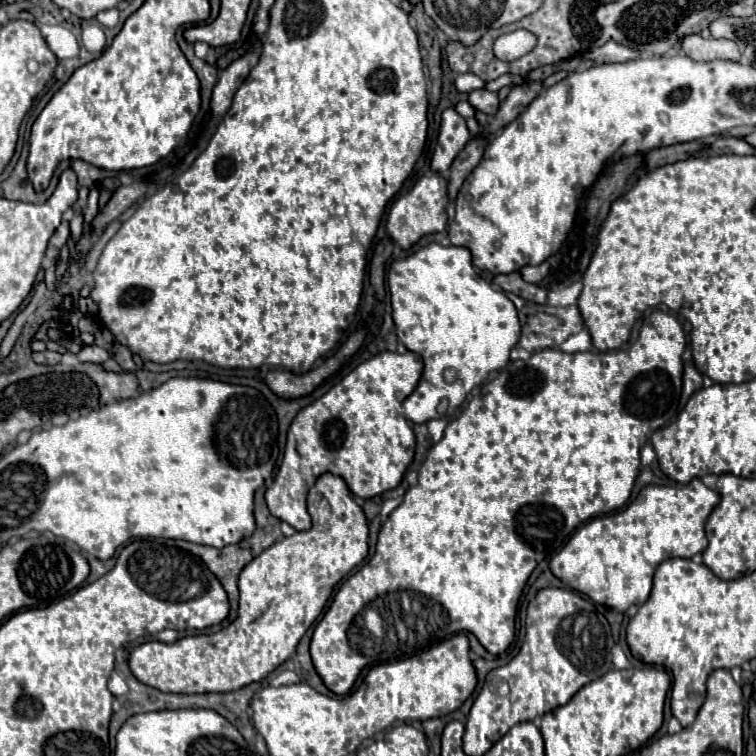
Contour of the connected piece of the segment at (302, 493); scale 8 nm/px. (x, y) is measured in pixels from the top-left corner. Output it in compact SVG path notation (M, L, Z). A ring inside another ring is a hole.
M407 351L405 355L379 353L369 361L363 361L359 367L355 367L341 383L331 387L323 397L303 407L293 419L289 429L291 439L295 439L295 451L299 455L299 461L281 463L277 477L273 479L271 487L265 491L265 501L269 511L277 519L289 523L293 529L307 531L311 527L311 517L305 505L305 497L321 473L339 475L341 479L345 479L351 493L363 499L395 489L405 475L407 465L413 461L413 451L415 451L415 435L407 419L401 415L401 403L417 387L421 373L423 373L423 361L419 355L411 351Z

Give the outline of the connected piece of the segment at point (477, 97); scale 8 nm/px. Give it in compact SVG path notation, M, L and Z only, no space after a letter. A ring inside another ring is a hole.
M479 89L479 91L469 93L469 103L475 109L479 109L479 111L483 111L487 115L495 115L495 111L499 107L499 97L497 97L497 93L491 93L487 89Z

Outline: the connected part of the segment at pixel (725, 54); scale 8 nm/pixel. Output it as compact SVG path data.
M687 35L681 39L683 53L693 61L713 61L731 59L739 61L739 47L731 39L705 39L701 35Z

